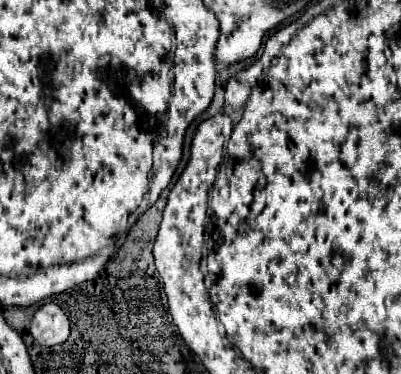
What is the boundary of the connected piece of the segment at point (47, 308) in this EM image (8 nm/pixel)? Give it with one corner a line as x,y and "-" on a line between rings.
46,303
36,311
30,333
44,347
60,345
70,335
70,321
56,303

